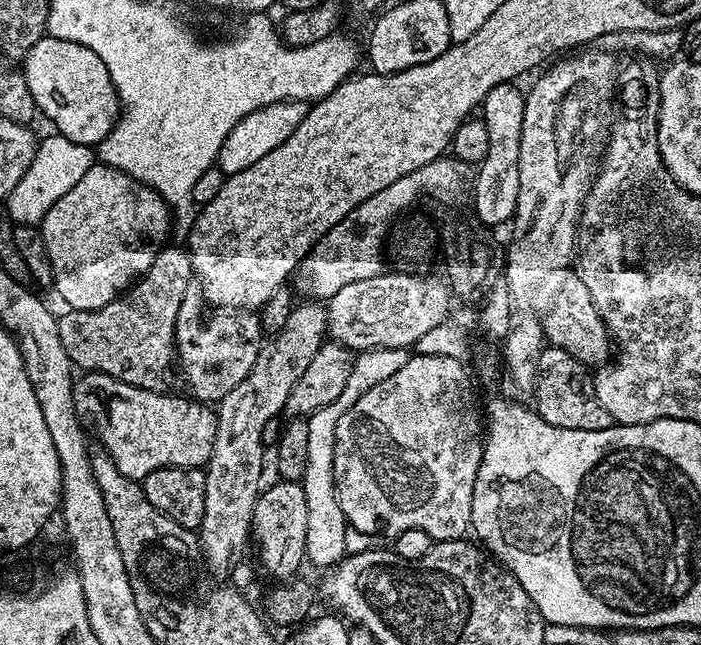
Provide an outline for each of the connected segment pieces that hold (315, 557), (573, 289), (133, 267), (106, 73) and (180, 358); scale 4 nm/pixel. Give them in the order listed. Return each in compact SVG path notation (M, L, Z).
M373 348L370 352L361 352L353 359L350 378L346 382L342 394L330 402L330 406L322 406L313 416L307 417L310 426L308 435L308 461L306 474L302 481L306 494L306 550L307 563L313 564L319 570L327 570L332 565L343 560L346 553L345 535L349 526L342 514L342 506L338 506L338 498L334 490L334 442L336 441L336 424L378 382L386 382L390 374L398 374L410 355L407 348Z
M575 274L565 275L564 278L556 292L556 305L542 316L544 339L551 347L574 354L574 358L585 366L599 366L613 355L614 341L608 335L608 328L602 322L594 306L594 298L590 298L590 290L586 290L582 278Z
M93 163L92 168L86 170L86 175L75 186L70 186L54 206L50 206L46 218L38 226L50 254L54 292L72 310L94 310L106 306L146 270L150 270L154 258L165 247L167 240L164 239L170 236L173 224L167 202L154 189L131 180L122 170Z
M44 35L38 42L34 42L28 55L23 57L22 73L27 86L32 88L33 100L38 105L39 115L44 115L56 127L53 129L59 135L70 138L70 142L99 146L120 119L120 95L116 93L110 70L106 70L106 62L102 62L102 58L94 54L94 50L78 46L78 42Z
M200 285L186 286L186 298L176 319L175 363L184 375L187 395L197 402L219 402L224 399L258 362L262 347L260 317L252 310L216 310L204 317L206 301Z

